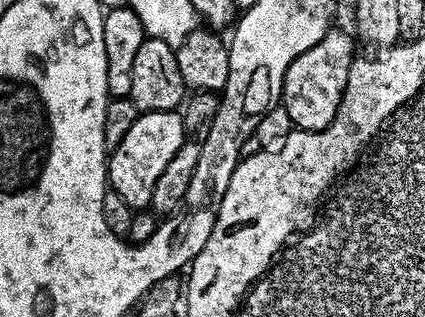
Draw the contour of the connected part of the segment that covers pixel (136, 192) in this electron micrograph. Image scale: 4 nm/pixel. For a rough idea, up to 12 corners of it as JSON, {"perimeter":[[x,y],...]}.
{"perimeter":[[179,110],[145,111],[107,156],[111,190],[133,209],[186,138]]}

